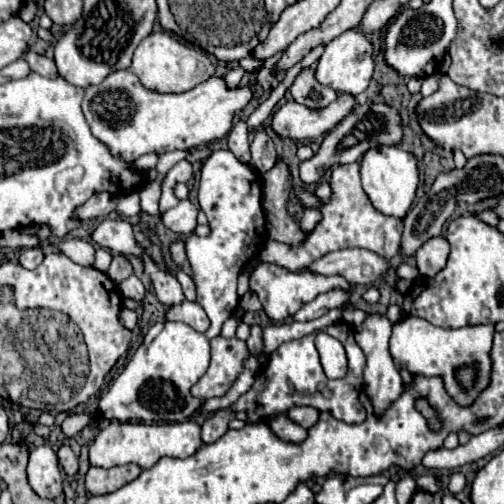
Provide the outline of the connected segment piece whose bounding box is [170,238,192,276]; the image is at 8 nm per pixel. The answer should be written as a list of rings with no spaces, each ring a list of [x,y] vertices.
[[[176,238],[172,244],[170,244],[170,256],[172,256],[172,262],[182,268],[184,272],[188,272],[192,276],[192,268],[190,268],[190,262],[186,258],[186,246],[184,246],[184,240]]]

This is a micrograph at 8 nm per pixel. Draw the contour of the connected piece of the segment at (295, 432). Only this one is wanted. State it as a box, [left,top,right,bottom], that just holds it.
[270,416,308,444]

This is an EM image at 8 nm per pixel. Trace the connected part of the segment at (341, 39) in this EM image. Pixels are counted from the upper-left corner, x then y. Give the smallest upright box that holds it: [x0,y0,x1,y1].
[316,28,374,96]

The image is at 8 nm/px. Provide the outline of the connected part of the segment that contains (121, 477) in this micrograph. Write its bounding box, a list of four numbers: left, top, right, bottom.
[86,464,142,494]

